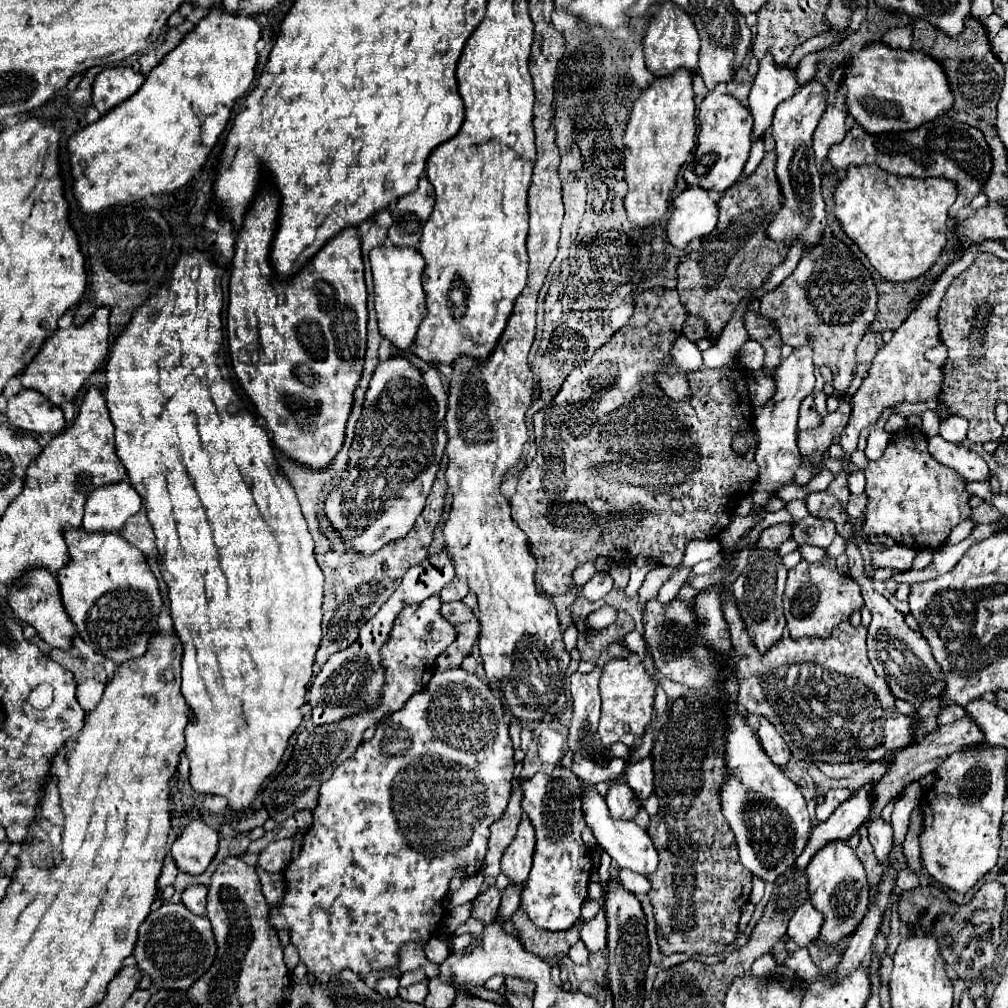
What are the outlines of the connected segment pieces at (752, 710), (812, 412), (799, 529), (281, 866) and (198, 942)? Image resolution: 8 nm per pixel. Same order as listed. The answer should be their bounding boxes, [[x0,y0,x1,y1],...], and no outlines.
[[724,593,916,763],[797,395,822,431],[792,515,836,547],[258,838,292,873],[134,905,216,989]]

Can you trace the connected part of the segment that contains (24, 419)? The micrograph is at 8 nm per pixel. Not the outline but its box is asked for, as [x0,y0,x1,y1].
[6,389,66,433]

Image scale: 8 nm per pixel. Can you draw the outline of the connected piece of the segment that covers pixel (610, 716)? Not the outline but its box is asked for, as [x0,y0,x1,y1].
[598,659,656,747]

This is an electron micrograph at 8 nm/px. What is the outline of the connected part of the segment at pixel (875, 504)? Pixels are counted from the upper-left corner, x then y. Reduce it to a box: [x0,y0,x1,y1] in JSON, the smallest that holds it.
[862,427,970,551]

